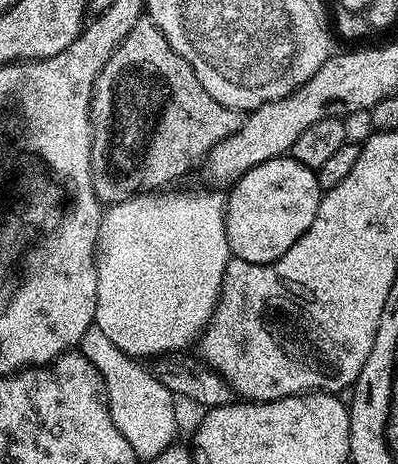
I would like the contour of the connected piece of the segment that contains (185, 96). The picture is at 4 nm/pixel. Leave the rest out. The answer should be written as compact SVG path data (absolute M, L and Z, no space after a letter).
M147 17L133 25L109 61L105 61L101 73L97 73L91 89L91 118L96 124L103 119L111 119L111 147L105 152L107 167L99 165L94 168L99 175L99 192L95 196L103 205L132 199L140 192L155 193L166 188L163 187L166 183L181 178L194 163L200 164L225 137L237 133L244 120L240 112L221 105L221 101L205 93L189 61L175 52L165 33L161 33L161 29L157 29L157 25Z

